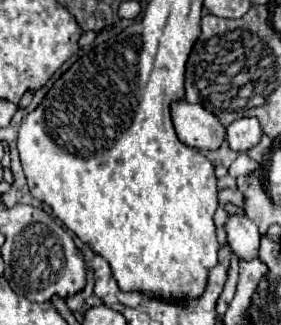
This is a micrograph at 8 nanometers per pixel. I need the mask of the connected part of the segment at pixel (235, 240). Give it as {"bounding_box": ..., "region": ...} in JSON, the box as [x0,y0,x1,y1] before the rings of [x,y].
{"bounding_box":[224,215,260,259],"region":[[[228,215],[228,221],[224,225],[228,243],[232,251],[240,259],[252,259],[258,255],[260,247],[260,231],[258,225],[246,217],[246,215]]]}

